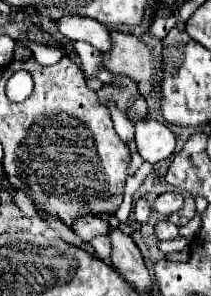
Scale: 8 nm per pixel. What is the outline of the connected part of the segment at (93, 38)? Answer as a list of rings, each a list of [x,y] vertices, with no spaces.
[[[85,16],[63,18],[57,22],[57,28],[59,28],[61,36],[65,36],[69,40],[89,42],[93,48],[97,48],[101,52],[111,48],[111,30],[93,18],[85,18]]]

